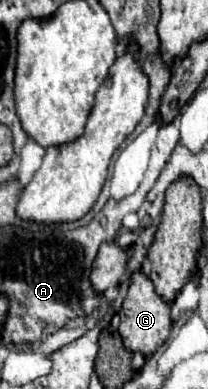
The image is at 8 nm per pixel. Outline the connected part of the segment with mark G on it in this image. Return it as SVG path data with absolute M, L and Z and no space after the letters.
M137 272L131 276L131 286L127 292L127 298L121 306L119 312L121 318L121 326L119 326L119 334L123 338L123 344L129 352L141 352L145 358L153 356L157 352L157 348L161 344L165 344L165 340L169 338L171 332L171 308L159 298L159 294L153 288L153 282L143 274Z

